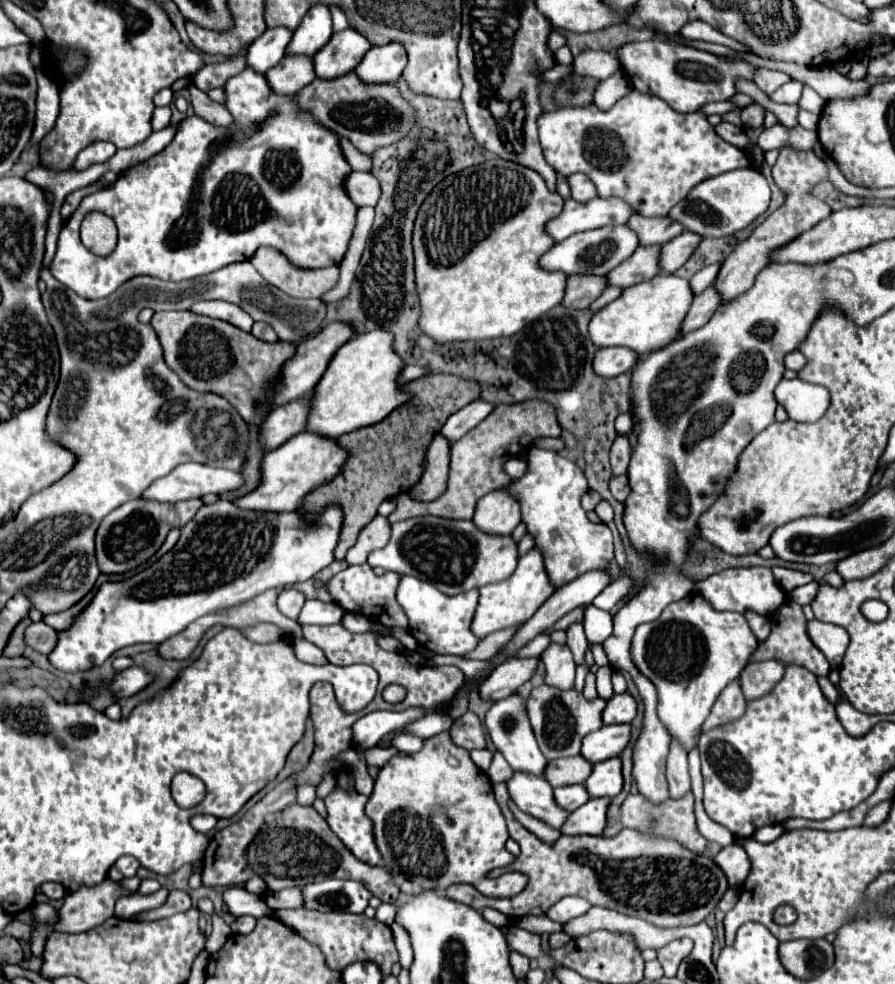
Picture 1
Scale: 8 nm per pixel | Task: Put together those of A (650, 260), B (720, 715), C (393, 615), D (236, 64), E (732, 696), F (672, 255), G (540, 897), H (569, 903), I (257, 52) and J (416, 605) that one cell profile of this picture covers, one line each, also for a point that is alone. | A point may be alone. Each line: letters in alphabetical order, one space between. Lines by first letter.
A
B E
C
D
F
G
H
I
J

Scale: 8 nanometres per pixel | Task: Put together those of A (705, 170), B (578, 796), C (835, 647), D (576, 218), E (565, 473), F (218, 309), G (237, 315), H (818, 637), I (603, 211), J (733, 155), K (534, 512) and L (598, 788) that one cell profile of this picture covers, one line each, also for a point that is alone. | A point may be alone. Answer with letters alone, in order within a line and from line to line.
A J
B
C H
D I
E K
F G
L

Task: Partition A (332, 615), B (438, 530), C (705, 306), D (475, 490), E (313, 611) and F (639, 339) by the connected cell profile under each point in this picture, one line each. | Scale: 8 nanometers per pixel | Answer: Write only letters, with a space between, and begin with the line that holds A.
A E
B
C
D
F

